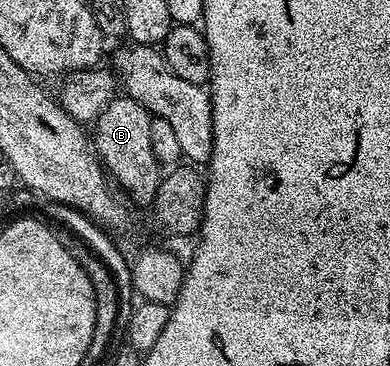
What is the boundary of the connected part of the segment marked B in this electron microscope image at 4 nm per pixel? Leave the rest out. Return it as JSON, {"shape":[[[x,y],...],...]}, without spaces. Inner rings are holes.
{"shape":[[[116,97],[107,106],[107,110],[102,111],[95,120],[100,157],[108,176],[132,204],[135,202],[137,206],[145,209],[152,206],[161,180],[161,164],[155,158],[151,140],[152,118],[151,112],[145,110],[137,101]]]}

